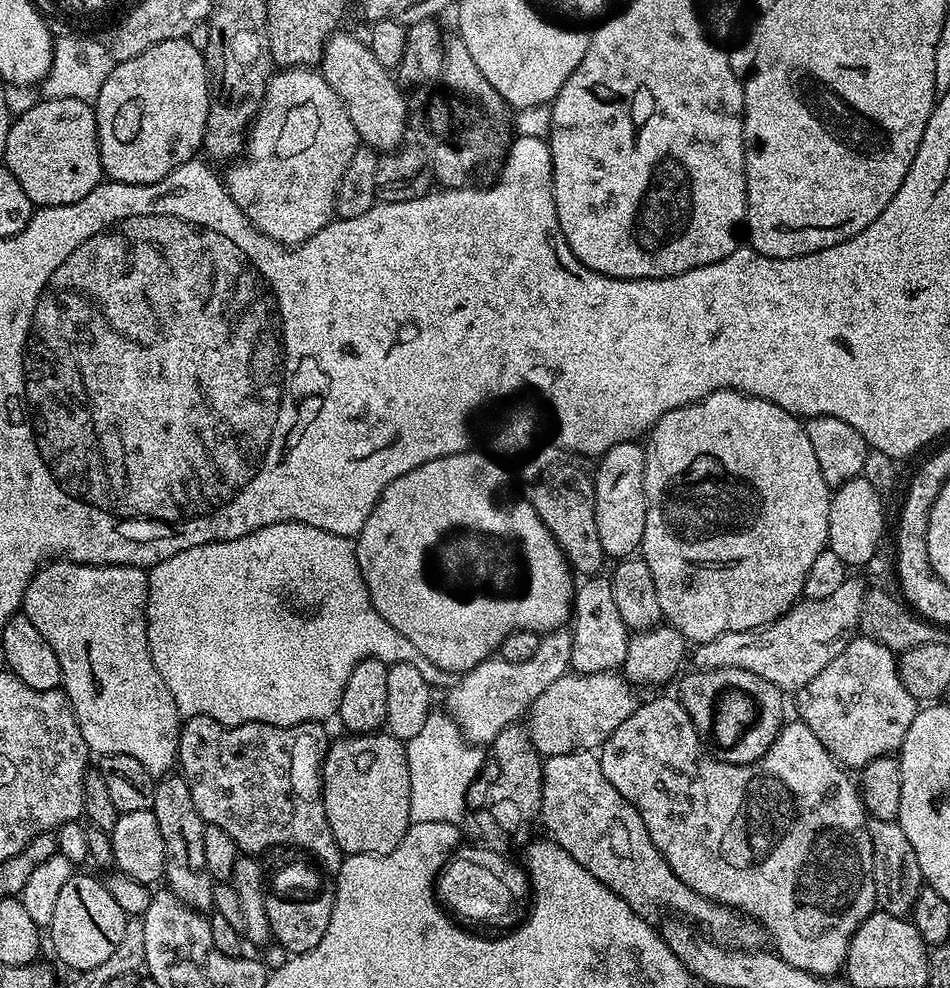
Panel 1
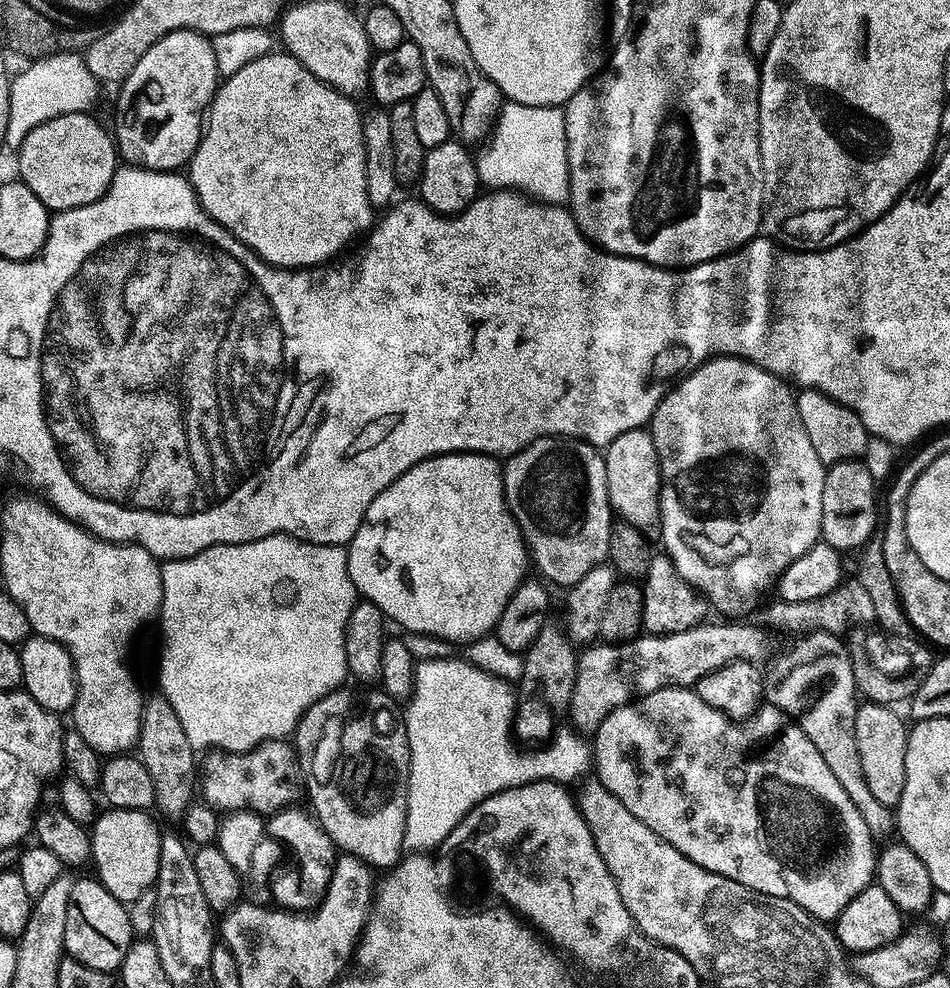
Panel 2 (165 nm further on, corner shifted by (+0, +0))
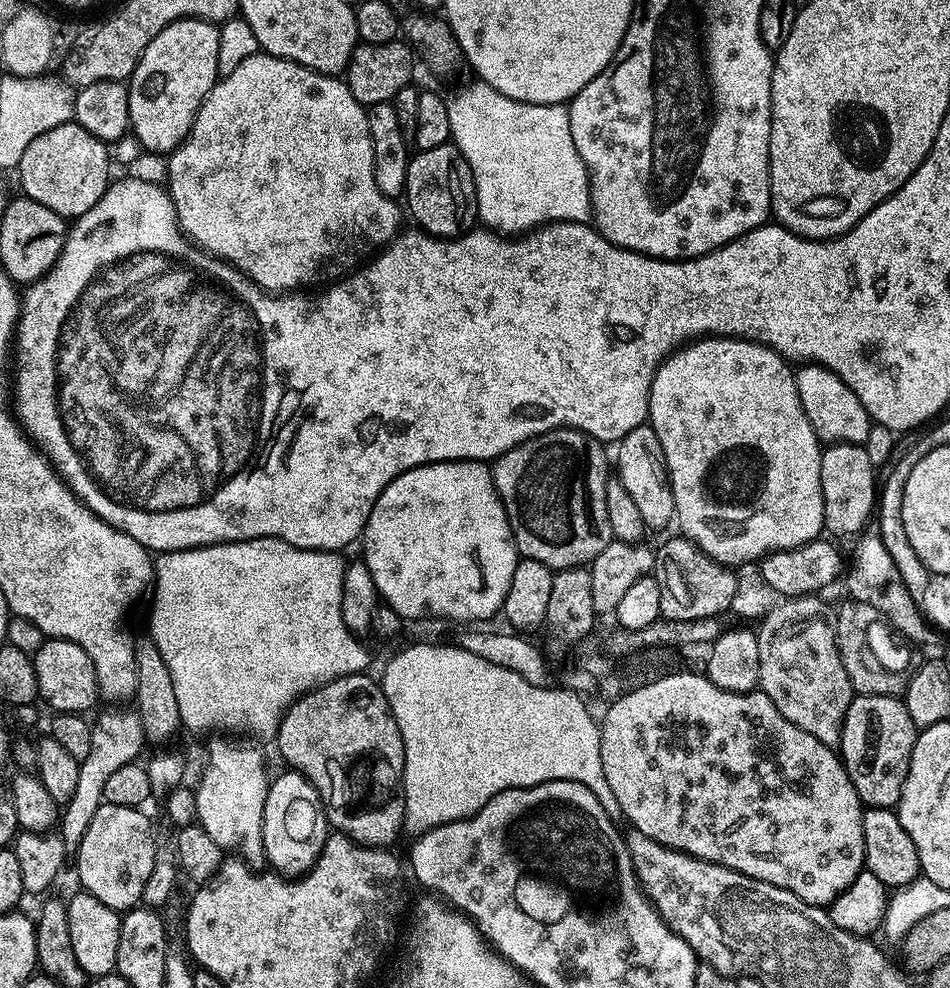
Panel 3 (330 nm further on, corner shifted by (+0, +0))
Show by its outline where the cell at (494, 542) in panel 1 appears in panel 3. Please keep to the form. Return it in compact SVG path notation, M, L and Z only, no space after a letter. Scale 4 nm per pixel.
M443 460L437 464L423 464L414 470L406 470L382 494L378 494L378 502L374 502L374 510L370 510L370 518L364 527L362 545L364 565L374 574L374 586L379 599L387 607L393 608L405 621L420 620L423 616L441 616L444 620L488 620L504 607L506 590L510 590L510 578L514 578L514 566L518 559L516 543L512 541L512 527L504 509L500 495L496 493L496 483L492 480L492 469L482 460Z

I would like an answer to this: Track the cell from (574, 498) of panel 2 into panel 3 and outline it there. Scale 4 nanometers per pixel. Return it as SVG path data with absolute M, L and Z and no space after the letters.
M555 428L552 432L543 432L541 436L531 436L524 444L514 446L506 450L506 454L497 456L491 465L492 480L496 483L496 493L500 495L500 500L504 503L504 509L508 515L508 521L512 527L512 541L516 543L516 551L525 560L542 562L546 567L559 570L562 568L578 568L591 565L602 550L611 544L614 537L610 530L610 517L606 515L606 482L610 475L610 456L604 453L605 445L593 436L587 436L584 432L579 432L577 428Z

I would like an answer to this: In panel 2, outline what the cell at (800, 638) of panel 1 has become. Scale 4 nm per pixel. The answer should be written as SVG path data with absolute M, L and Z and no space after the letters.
M705 622L669 636L641 634L634 640L600 642L585 647L576 662L574 690L572 700L568 703L567 715L572 716L571 727L580 734L595 733L597 726L615 708L631 704L646 694L654 694L654 690L692 688L703 676L717 672L730 662L745 660L760 666L773 655L767 627L755 622L724 623L728 624Z

